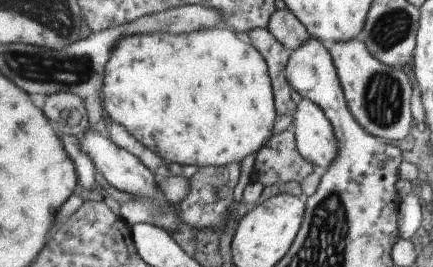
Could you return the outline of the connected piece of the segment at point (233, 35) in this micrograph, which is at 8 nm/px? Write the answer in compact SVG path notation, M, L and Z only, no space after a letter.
M227 27L197 30L195 33L155 32L154 34L129 34L121 37L119 41L116 41L107 62L102 93L104 95L104 109L113 122L129 130L135 139L146 145L152 152L158 153L166 162L179 163L182 166L197 165L199 168L203 166L224 166L233 162L241 162L253 151L257 151L258 155L262 147L266 146L267 139L271 135L271 129L275 127L275 119L278 117L275 92L265 57L245 35Z

